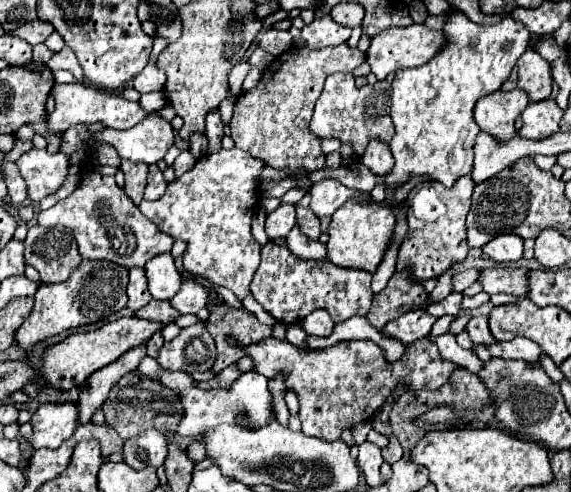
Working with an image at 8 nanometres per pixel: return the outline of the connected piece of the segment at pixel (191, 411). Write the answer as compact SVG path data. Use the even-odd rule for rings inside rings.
M145 356L137 368L141 374L145 374L151 380L159 380L163 386L171 388L171 392L179 394L179 400L183 402L183 418L177 426L177 434L183 438L195 438L191 442L191 446L187 448L187 456L193 464L199 464L205 460L207 450L203 446L203 434L207 432L207 428L211 426L219 426L219 424L239 424L241 428L261 428L267 426L273 418L275 418L275 402L271 398L271 390L269 390L269 380L263 378L263 374L251 370L251 372L243 372L233 384L231 390L203 390L195 384L195 380L185 374L185 372L169 372L163 370L155 358Z

